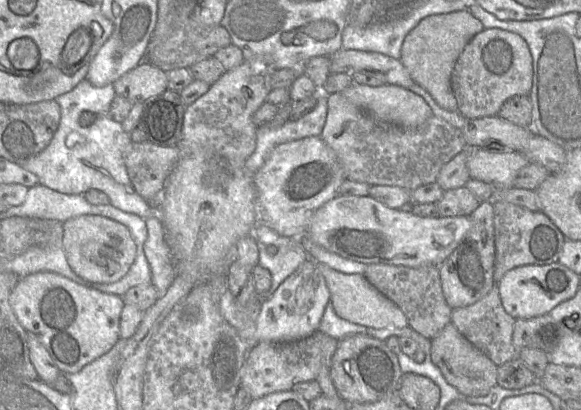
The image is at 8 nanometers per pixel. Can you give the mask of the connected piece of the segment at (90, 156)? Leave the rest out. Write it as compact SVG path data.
M84 79L72 90L58 96L55 100L60 106L61 119L51 142L36 156L17 164L35 174L42 186L64 194L81 195L97 189L108 196L112 206L145 219L148 234L144 252L151 270L152 285L161 298L176 276L173 259L160 215L154 213L148 201L134 190L128 177L124 153L133 142L122 124L110 116L115 95L113 84L97 87Z

